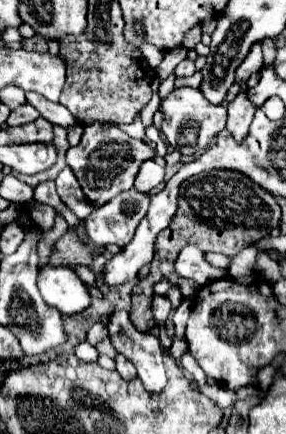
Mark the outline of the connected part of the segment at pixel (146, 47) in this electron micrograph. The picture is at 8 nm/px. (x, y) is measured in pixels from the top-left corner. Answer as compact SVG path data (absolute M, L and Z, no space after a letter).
M143 41L141 45L139 45L139 49L141 49L141 53L145 55L145 59L149 61L149 65L153 67L153 69L157 69L157 65L163 61L163 57L165 57L165 53L161 51L161 49L157 49L157 47L153 47L151 43L147 43L147 41Z

